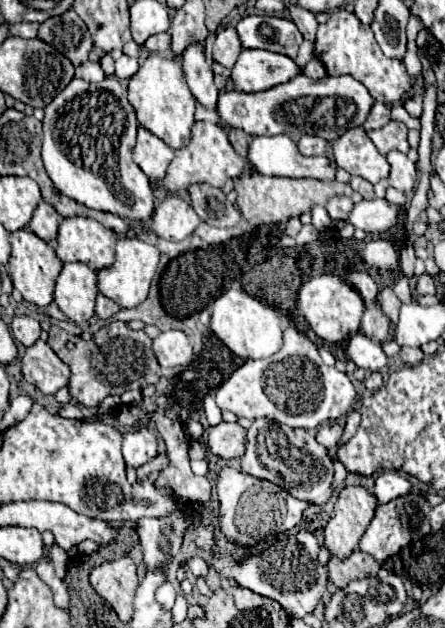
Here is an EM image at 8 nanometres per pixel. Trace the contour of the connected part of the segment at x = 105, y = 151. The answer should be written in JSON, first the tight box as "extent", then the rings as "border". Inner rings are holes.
{"extent":[42,76,154,222],"border":[[[108,76],[98,84],[74,78],[46,108],[44,108],[44,142],[42,160],[54,186],[72,200],[102,212],[118,214],[130,222],[146,222],[154,212],[154,192],[146,174],[132,160],[132,148],[136,144],[136,114],[126,100],[126,86],[118,82],[118,76]],[[112,168],[126,192],[132,194],[132,204],[118,200],[110,186],[106,172]]]}

